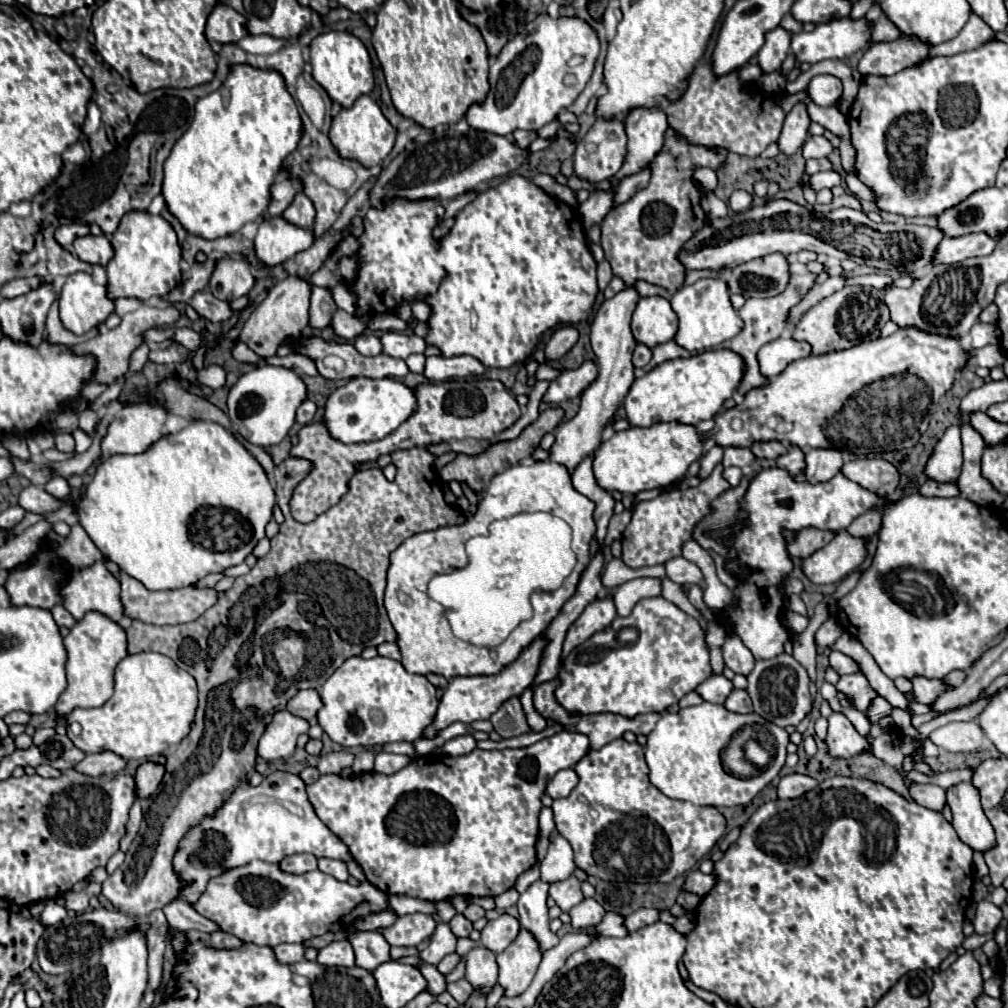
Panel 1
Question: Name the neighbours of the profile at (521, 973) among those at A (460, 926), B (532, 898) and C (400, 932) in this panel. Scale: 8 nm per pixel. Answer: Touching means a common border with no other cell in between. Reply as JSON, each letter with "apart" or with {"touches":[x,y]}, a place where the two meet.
{"A":"apart","B":{"touches":[534,937]},"C":"apart"}

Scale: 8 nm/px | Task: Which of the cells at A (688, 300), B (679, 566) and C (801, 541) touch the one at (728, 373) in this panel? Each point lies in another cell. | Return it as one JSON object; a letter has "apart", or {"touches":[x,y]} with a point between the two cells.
{"A":{"touches":[707,350]},"B":"apart","C":"apart"}

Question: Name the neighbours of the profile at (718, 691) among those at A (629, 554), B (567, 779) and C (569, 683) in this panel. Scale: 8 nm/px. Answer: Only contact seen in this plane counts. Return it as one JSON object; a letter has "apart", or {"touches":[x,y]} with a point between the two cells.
{"A":"apart","B":"apart","C":{"touches":[702,681]}}

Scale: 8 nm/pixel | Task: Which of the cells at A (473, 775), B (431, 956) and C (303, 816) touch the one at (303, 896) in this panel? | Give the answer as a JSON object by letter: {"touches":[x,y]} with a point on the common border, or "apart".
{"A":{"touches":[376,887]},"B":"apart","C":{"touches":[231,868]}}

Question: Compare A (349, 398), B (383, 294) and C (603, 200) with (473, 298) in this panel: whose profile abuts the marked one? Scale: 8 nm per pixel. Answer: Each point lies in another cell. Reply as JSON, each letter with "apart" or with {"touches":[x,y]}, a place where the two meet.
{"A":"apart","B":{"touches":[442,268]},"C":{"touches":[581,219]}}

